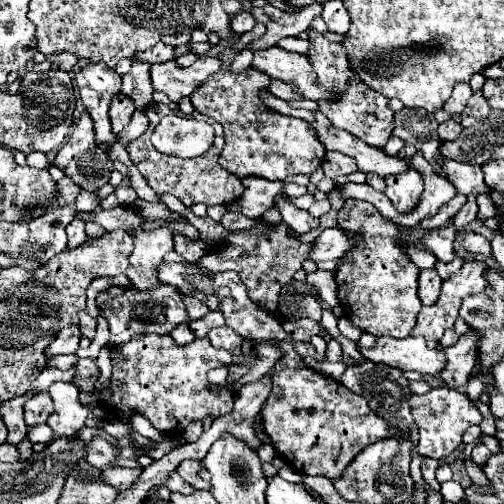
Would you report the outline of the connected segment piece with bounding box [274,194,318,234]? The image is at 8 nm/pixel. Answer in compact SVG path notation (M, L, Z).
M280 194L276 200L274 200L276 208L280 210L282 214L282 220L290 226L292 232L296 234L304 234L304 232L310 232L314 228L318 228L318 220L314 216L308 214L308 210L302 210L298 206L294 206L284 194Z

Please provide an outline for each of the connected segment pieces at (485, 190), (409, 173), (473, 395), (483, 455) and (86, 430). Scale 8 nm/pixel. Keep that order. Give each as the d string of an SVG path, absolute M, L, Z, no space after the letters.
M444 160L442 168L438 168L460 194L492 194L492 188L486 186L484 174L480 166L464 164L464 162L454 162L454 160Z
M406 170L404 174L398 174L398 176L386 176L384 180L386 180L384 194L392 200L392 204L400 212L410 212L410 208L418 204L424 182L416 170Z
M471 372L471 379L467 385L467 395L471 400L474 401L479 401L480 399L480 394L484 392L484 385L483 382L480 379L474 379L477 378L477 374L474 374Z
M478 444L478 446L474 446L474 450L472 450L472 462L478 464L478 466L484 466L490 456L492 456L492 452L490 452L484 444Z
M84 426L82 430L78 433L79 437L84 440L84 441L89 441L92 439L94 436L101 436L105 440L107 440L111 445L117 446L117 440L110 434L106 433L103 429L98 429L96 427L87 427Z

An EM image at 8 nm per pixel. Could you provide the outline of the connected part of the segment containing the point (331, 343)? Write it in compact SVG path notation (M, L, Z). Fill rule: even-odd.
M334 338L328 340L328 346L326 346L326 360L328 360L328 362L338 362L338 360L342 360L342 346L340 346Z

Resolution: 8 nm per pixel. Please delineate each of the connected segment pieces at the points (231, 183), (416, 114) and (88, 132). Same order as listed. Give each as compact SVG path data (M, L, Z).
M154 104L148 106L144 110L144 114L148 116L150 120L150 128L138 138L134 140L126 150L130 154L130 160L136 164L136 168L140 170L140 174L146 178L148 186L156 192L156 194L172 194L176 196L182 204L186 206L192 206L192 204L206 204L206 206L214 206L214 204L224 204L224 206L230 206L238 200L238 196L242 196L244 188L242 188L242 182L236 178L236 176L230 176L230 172L222 170L220 164L218 164L218 156L222 152L222 144L224 144L224 132L222 126L209 118L208 116L193 112L190 117L196 120L203 120L214 126L215 137L214 144L208 148L208 152L204 152L202 156L198 158L190 158L190 160L182 160L182 158L172 158L172 156L166 156L166 154L160 154L152 142L150 142L150 136L152 136L152 130L154 126L158 124L158 120L162 118L162 104Z
M404 108L396 112L396 126L394 126L394 136L402 138L406 144L416 146L428 160L436 162L436 156L440 156L440 138L438 138L438 122L434 120L432 114L422 112L420 108L410 110Z
M82 114L68 142L58 150L54 166L58 166L66 176L70 176L76 186L92 194L96 194L110 180L108 158L96 146L90 116Z

